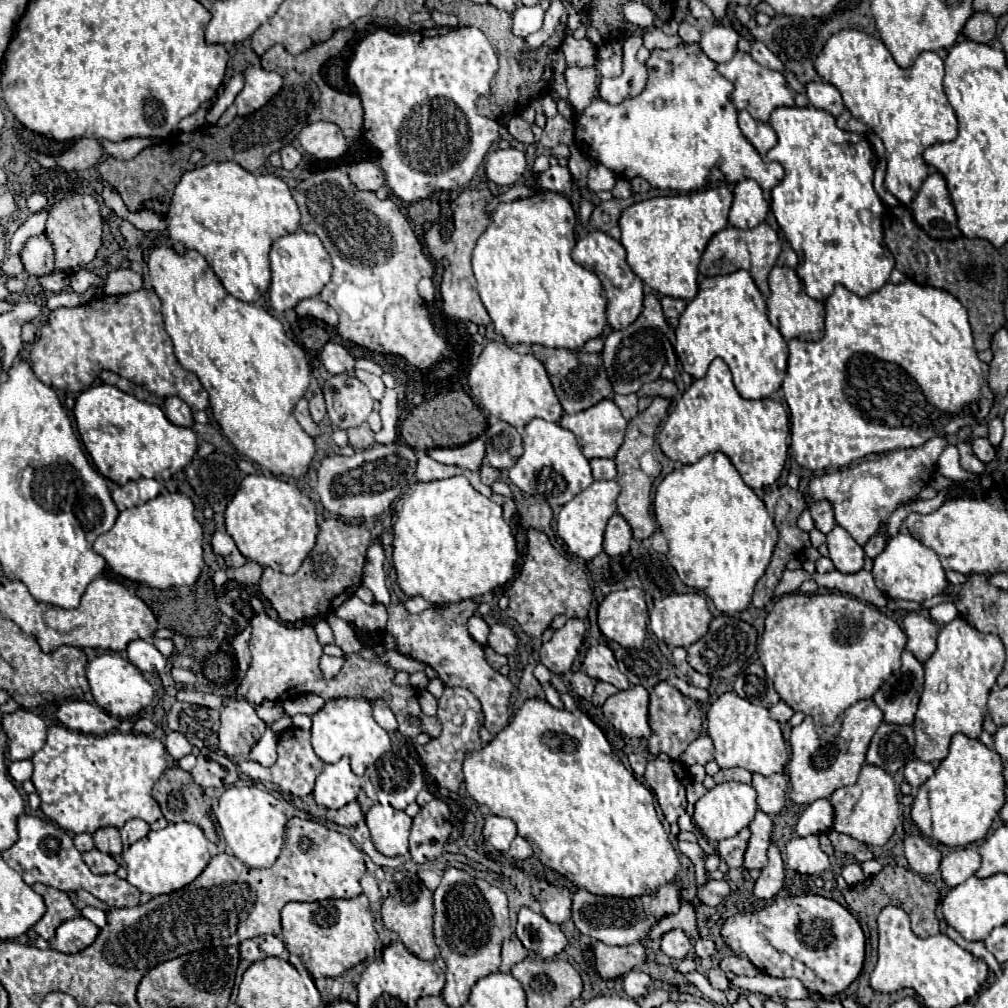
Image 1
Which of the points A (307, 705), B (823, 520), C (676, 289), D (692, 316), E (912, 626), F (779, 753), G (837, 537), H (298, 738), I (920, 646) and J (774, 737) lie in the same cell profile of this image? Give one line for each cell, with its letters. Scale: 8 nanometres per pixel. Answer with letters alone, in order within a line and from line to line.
A
B
C
D
E I
F J
G
H

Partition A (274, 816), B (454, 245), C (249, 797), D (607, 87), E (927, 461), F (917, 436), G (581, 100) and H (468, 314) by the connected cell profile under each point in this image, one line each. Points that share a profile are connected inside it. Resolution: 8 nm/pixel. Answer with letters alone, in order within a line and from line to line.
A C
B H
D
E
F
G

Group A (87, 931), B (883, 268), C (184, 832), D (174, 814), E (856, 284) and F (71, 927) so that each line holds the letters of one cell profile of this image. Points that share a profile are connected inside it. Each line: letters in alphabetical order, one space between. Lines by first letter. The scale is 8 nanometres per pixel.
A F
B E
C
D

